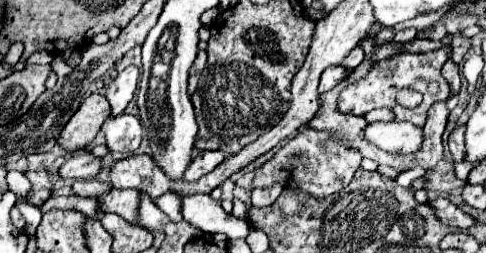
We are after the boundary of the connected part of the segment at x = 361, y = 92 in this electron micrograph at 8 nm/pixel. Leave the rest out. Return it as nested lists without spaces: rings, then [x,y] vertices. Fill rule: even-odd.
[[[440,47],[432,53],[402,53],[402,55],[396,55],[392,59],[386,59],[386,61],[378,61],[376,67],[372,67],[372,71],[368,73],[368,77],[348,85],[342,93],[340,93],[340,99],[338,99],[338,111],[342,113],[352,113],[352,115],[364,115],[368,113],[370,109],[380,109],[380,107],[388,107],[388,105],[398,105],[396,103],[396,95],[400,89],[404,87],[412,87],[416,91],[420,91],[424,95],[424,101],[420,107],[416,109],[406,109],[404,111],[394,111],[396,119],[398,121],[410,121],[414,123],[416,127],[424,127],[426,123],[426,113],[428,109],[436,103],[436,97],[428,93],[428,83],[430,81],[436,81],[440,85],[440,93],[438,93],[438,99],[450,99],[452,97],[452,89],[450,85],[446,83],[446,79],[440,75],[440,69],[442,65],[446,63],[446,59],[450,57],[450,47]]]

